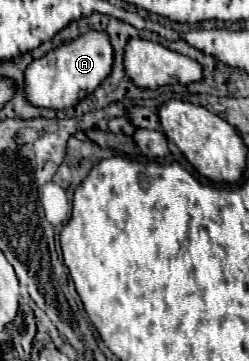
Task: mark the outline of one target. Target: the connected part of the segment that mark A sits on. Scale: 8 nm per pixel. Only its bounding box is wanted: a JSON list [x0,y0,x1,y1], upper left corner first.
[25,30,113,110]

